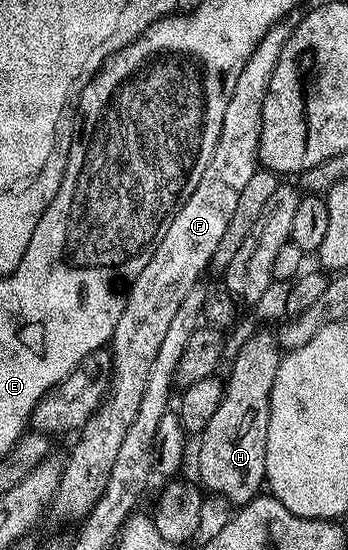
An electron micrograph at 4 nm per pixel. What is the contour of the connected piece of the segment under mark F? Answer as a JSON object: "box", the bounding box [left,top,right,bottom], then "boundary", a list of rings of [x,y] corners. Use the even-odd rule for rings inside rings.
{"box":[50,22,293,521],"boundary":[[[288,22],[274,25],[266,34],[266,38],[258,42],[246,66],[242,66],[242,74],[238,74],[238,83],[234,85],[234,94],[230,94],[230,102],[226,102],[226,118],[222,118],[222,130],[214,146],[214,154],[210,154],[210,163],[206,165],[198,186],[194,186],[194,194],[190,194],[182,210],[174,214],[174,222],[170,222],[170,230],[166,230],[166,238],[162,238],[158,250],[154,250],[142,274],[138,274],[138,278],[132,281],[127,289],[122,318],[118,318],[118,326],[114,326],[114,334],[110,341],[112,379],[108,381],[108,395],[75,437],[76,445],[73,446],[68,461],[66,459],[63,461],[60,485],[50,505],[51,511],[53,513],[56,511],[64,520],[83,521],[88,511],[98,502],[98,498],[102,498],[102,490],[106,490],[106,482],[110,478],[110,466],[114,466],[114,458],[118,458],[118,449],[122,447],[122,437],[126,434],[126,426],[130,426],[130,422],[134,422],[138,414],[138,405],[142,403],[142,390],[146,390],[146,378],[150,378],[150,365],[154,363],[154,357],[158,354],[162,337],[166,335],[166,329],[169,328],[178,306],[182,306],[182,298],[186,298],[186,294],[190,294],[190,290],[197,287],[199,280],[196,279],[199,278],[200,271],[211,265],[214,254],[218,250],[218,242],[222,242],[222,234],[226,234],[226,226],[230,226],[230,218],[234,218],[238,198],[242,195],[250,174],[256,172],[260,155],[262,106],[266,98],[266,90],[274,66],[278,66],[278,58],[292,30],[293,25]]]}

